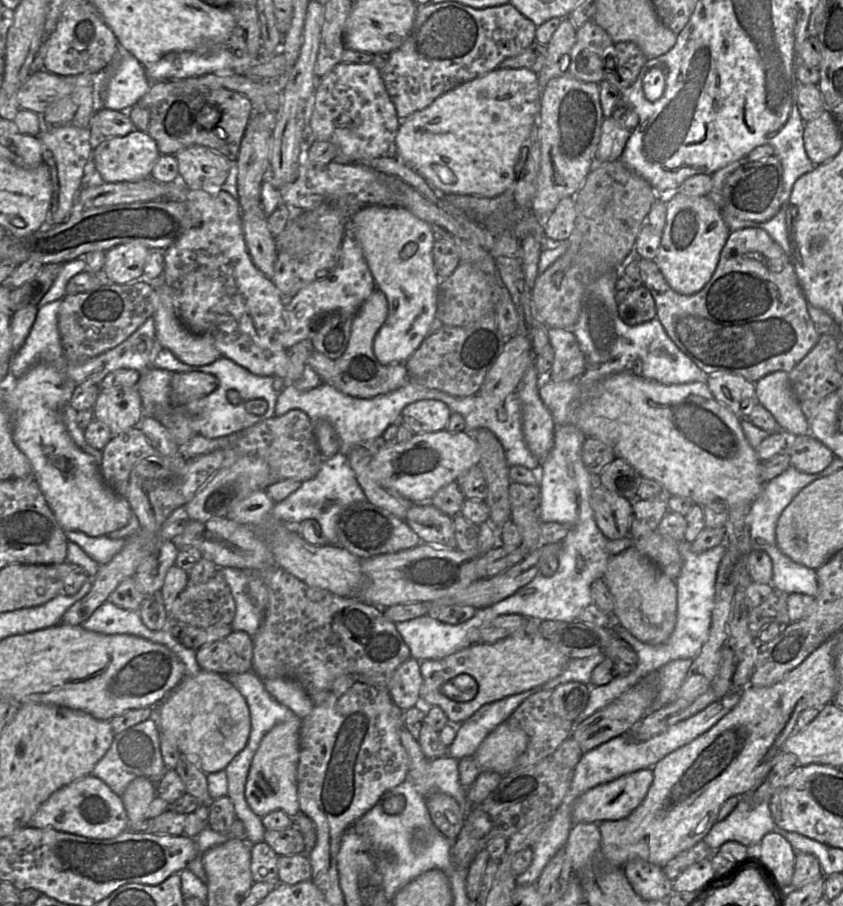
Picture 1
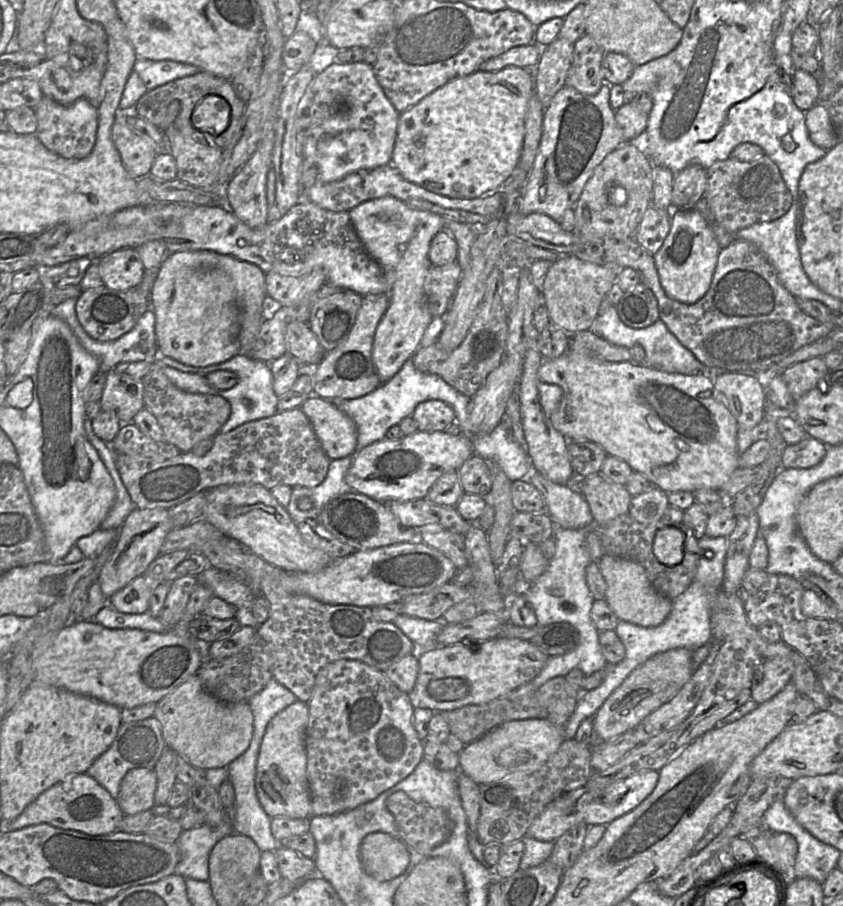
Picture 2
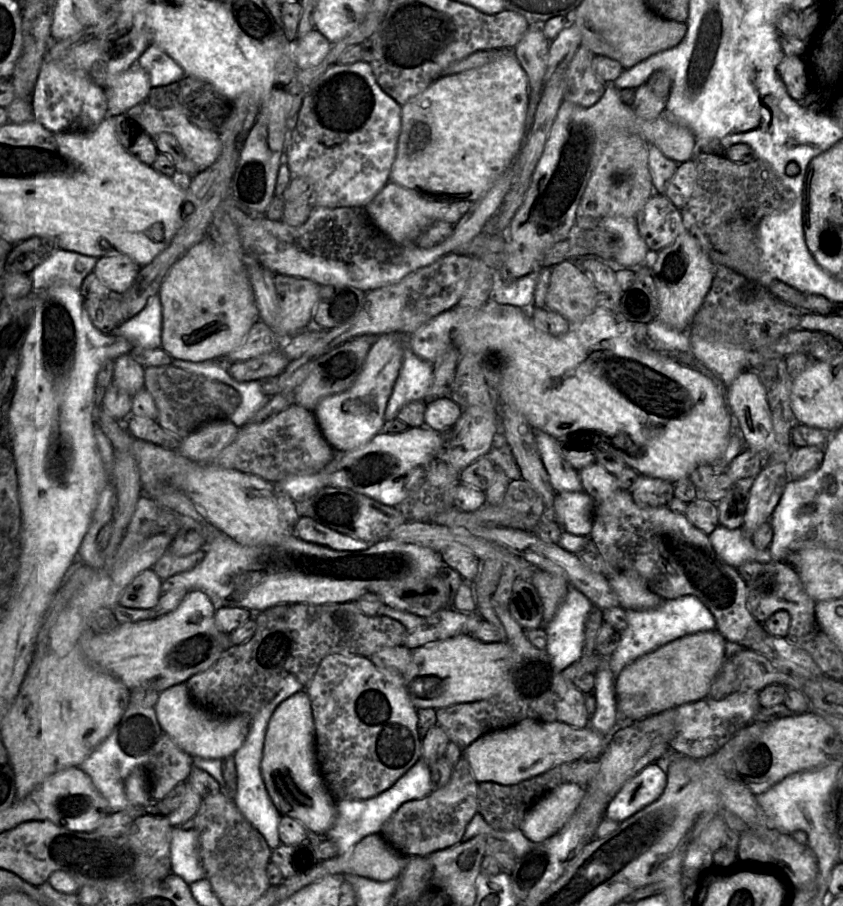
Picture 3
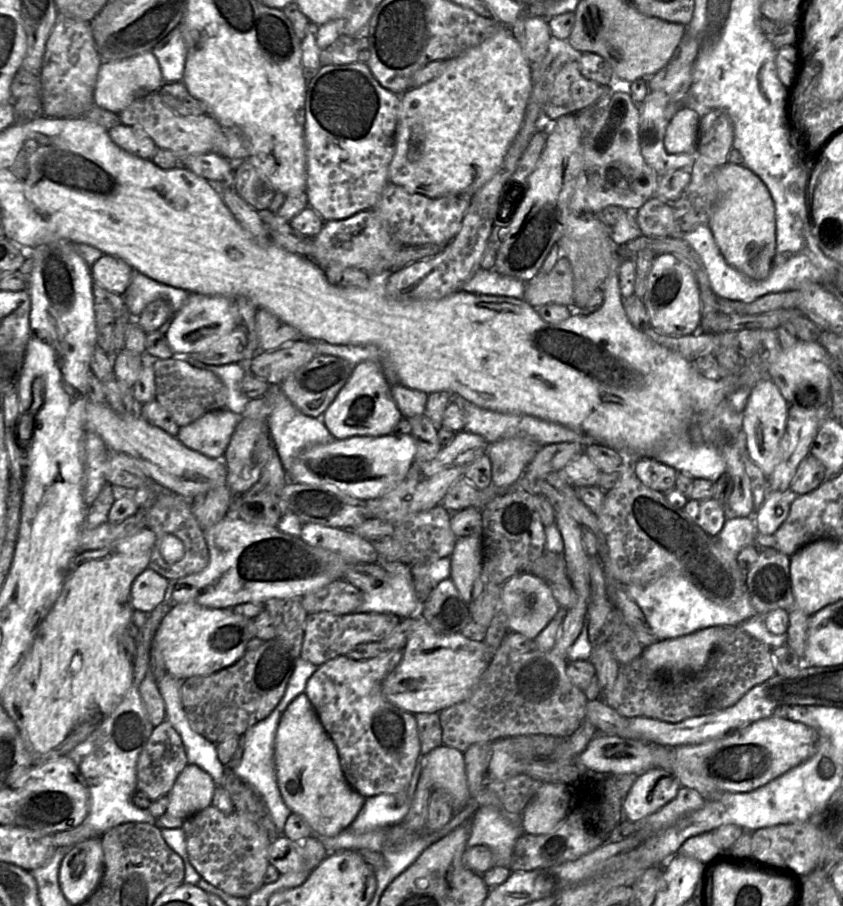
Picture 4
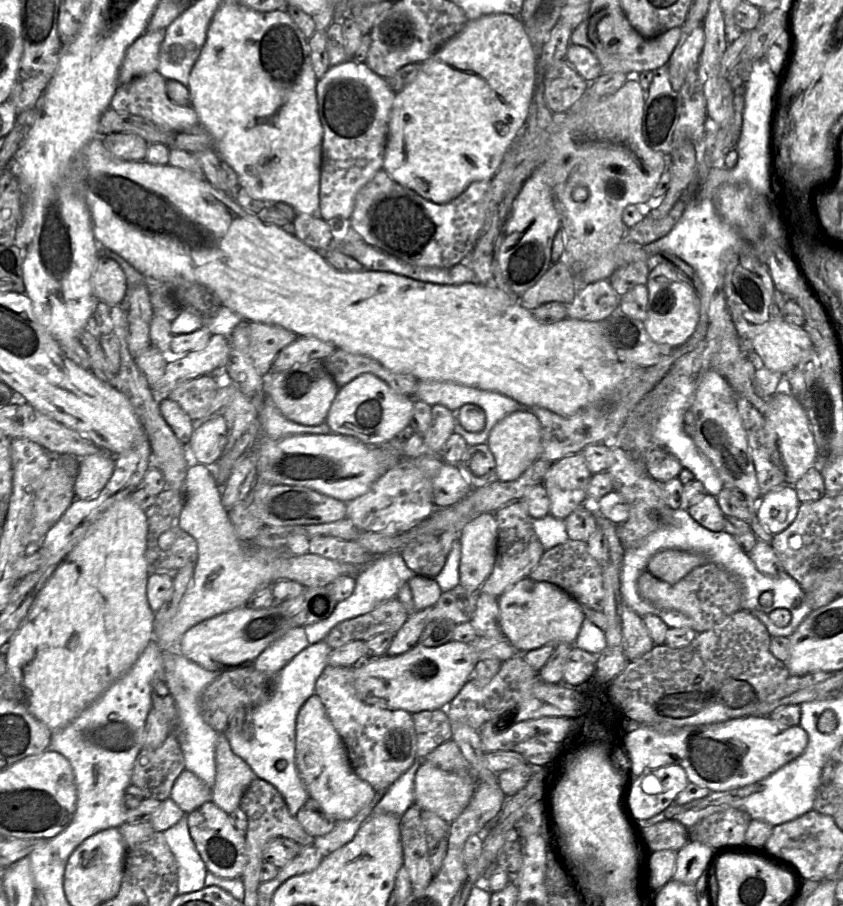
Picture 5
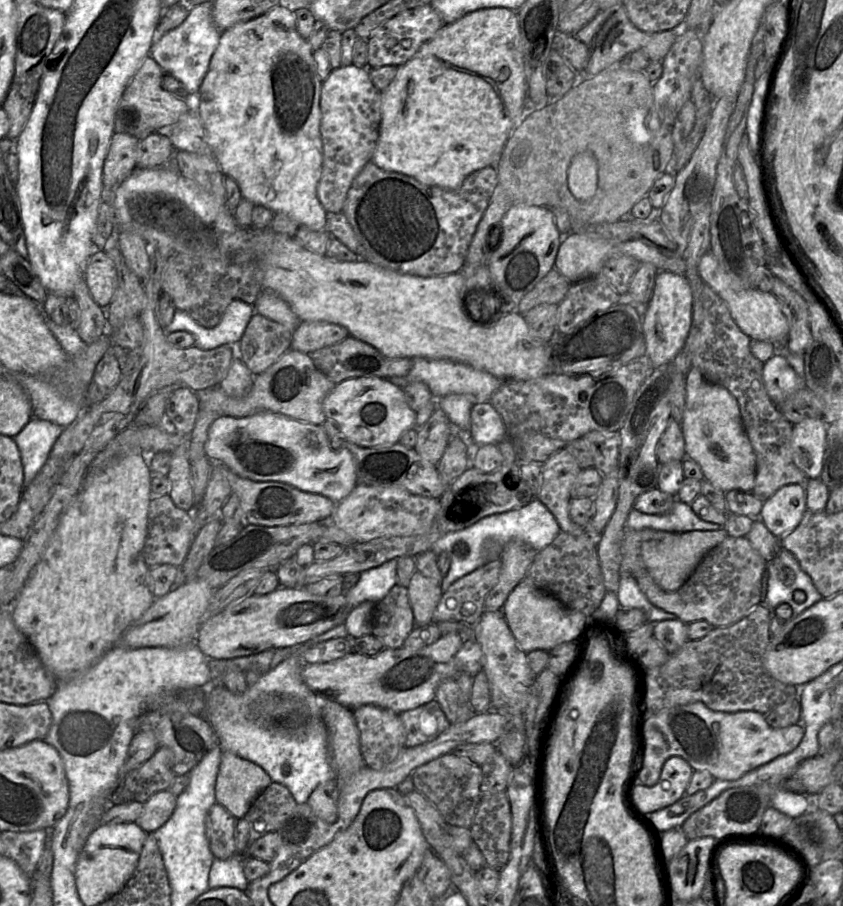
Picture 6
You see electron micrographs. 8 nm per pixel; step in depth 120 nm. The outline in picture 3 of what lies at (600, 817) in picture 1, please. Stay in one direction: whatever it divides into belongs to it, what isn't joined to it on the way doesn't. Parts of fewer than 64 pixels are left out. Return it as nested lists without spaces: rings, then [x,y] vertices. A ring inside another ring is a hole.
[[[650,763],[621,787],[607,805],[605,819],[621,823],[659,799],[666,785],[663,764]],[[563,783],[538,799],[528,810],[521,825],[523,834],[539,843],[559,832],[577,810],[585,787]]]

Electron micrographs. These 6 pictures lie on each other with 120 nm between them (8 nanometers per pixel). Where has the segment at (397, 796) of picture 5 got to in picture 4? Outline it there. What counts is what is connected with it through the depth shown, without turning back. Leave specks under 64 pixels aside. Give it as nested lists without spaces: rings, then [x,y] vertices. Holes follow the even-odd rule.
[[[422,757],[418,759],[411,781],[407,788],[407,798],[401,807],[396,805],[396,794],[379,794],[368,797],[351,823],[350,829],[355,833],[363,834],[375,829],[385,828],[401,823],[408,814],[415,795],[422,769]]]

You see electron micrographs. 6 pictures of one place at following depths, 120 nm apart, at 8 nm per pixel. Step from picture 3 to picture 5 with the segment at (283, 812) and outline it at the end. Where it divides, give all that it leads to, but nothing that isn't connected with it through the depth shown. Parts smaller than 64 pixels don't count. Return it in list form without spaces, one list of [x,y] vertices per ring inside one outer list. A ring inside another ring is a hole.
[[[316,694],[306,700],[297,714],[295,763],[309,798],[335,822],[353,818],[376,797],[373,787],[359,778],[351,767],[345,744]]]

